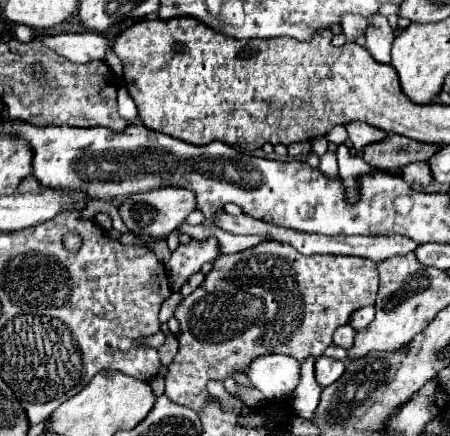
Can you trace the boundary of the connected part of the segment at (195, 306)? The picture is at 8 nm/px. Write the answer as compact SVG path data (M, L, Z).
M264 241L246 251L232 255L220 255L214 261L212 271L206 275L202 285L176 309L180 321L180 349L174 361L168 365L166 395L184 407L198 411L208 399L206 383L210 379L222 381L232 371L244 371L248 361L256 355L284 353L294 359L306 359L308 355L320 357L332 343L332 333L350 321L350 315L366 305L374 305L378 291L376 263L364 257L342 257L342 255L308 255L304 257L292 245L280 241Z

